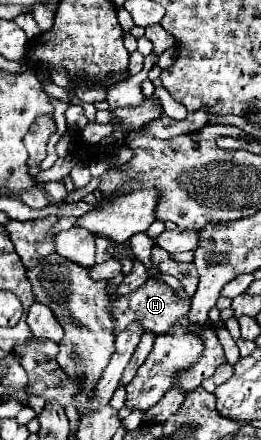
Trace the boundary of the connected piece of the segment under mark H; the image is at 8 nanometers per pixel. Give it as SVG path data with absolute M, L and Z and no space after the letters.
M149 279L145 281L137 291L129 295L121 295L115 301L115 333L121 333L131 321L141 321L145 331L155 331L157 335L167 333L173 323L187 323L187 311L191 307L191 301L181 299L175 295L175 291L161 279Z

